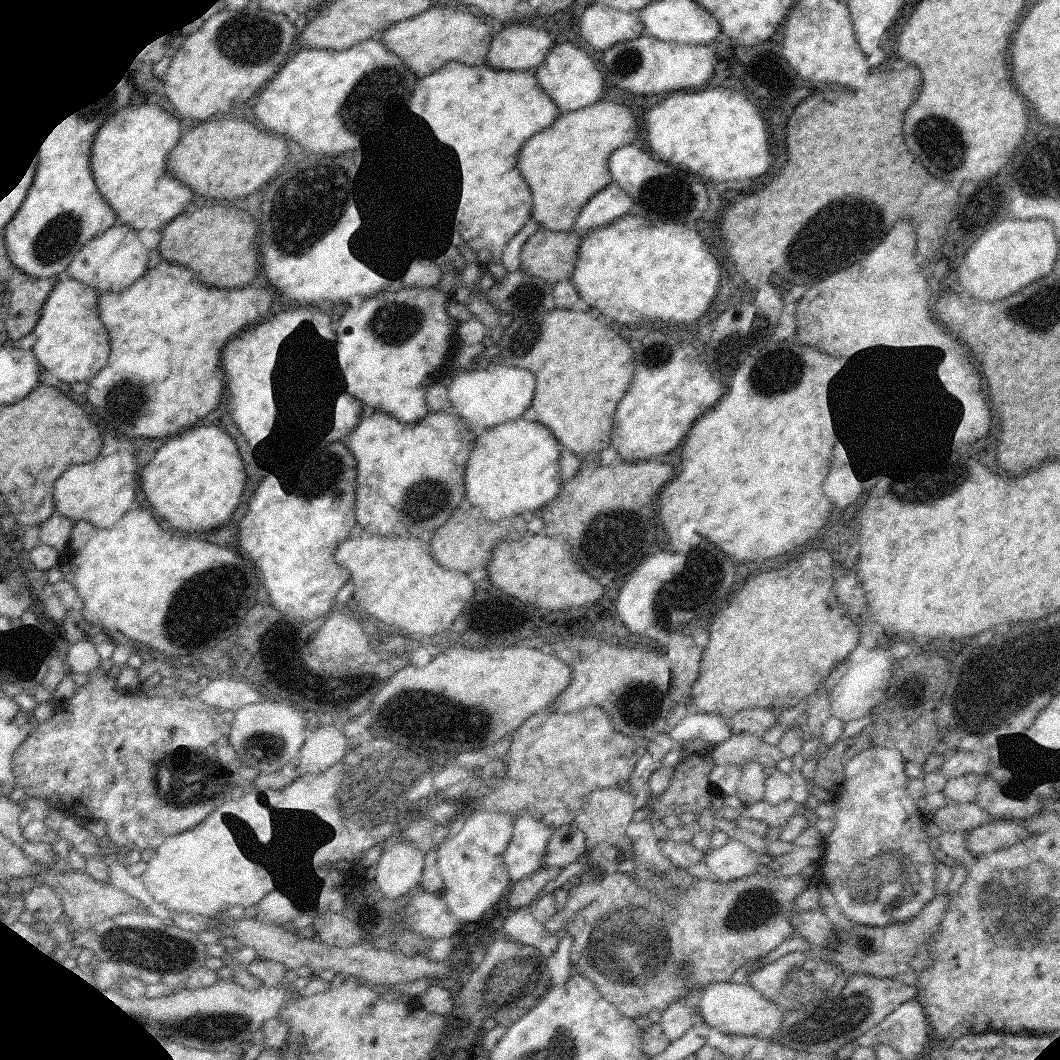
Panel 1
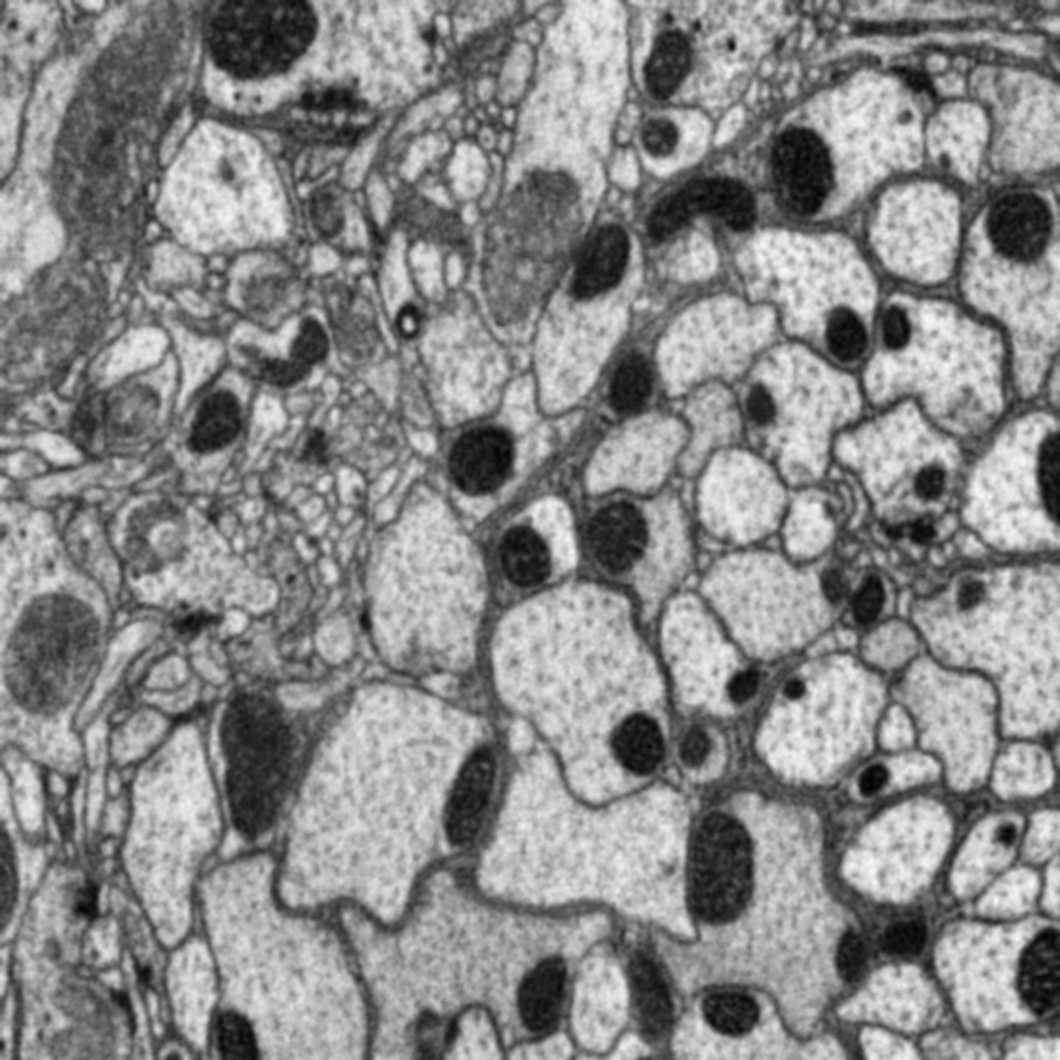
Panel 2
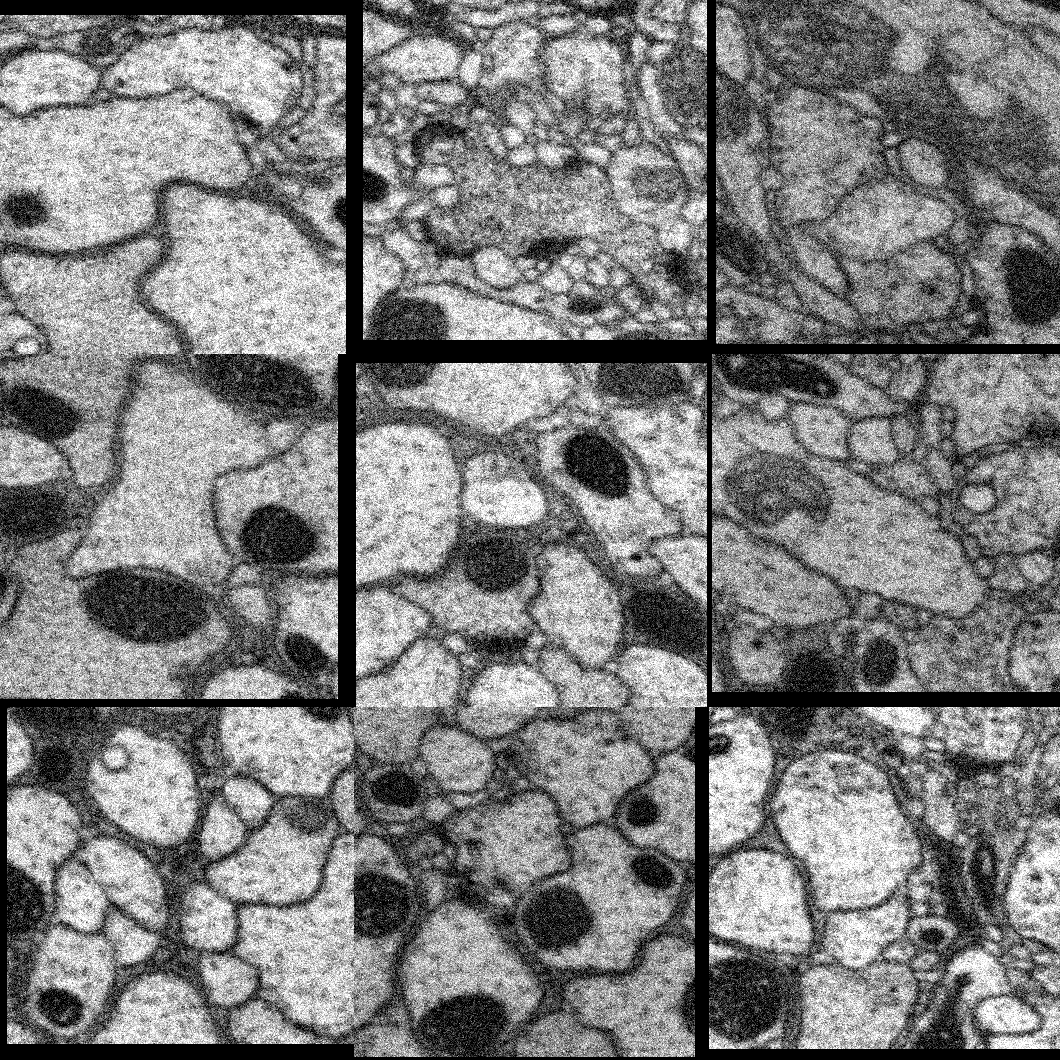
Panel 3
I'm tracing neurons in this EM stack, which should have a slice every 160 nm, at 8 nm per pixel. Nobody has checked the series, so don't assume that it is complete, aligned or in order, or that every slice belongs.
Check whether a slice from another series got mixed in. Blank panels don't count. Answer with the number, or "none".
none

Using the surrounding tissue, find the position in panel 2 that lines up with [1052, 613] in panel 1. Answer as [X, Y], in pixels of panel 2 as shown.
[286, 833]

